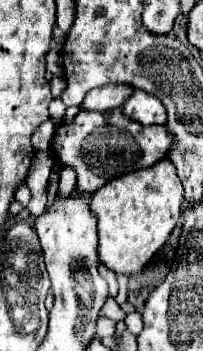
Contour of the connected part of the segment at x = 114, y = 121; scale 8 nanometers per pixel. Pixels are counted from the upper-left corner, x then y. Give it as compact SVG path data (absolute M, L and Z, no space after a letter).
M121 109L111 113L81 111L73 123L57 125L51 149L59 163L71 165L77 171L77 189L81 193L93 193L113 177L147 169L169 157L173 137L163 125L145 127L137 121L123 117Z

